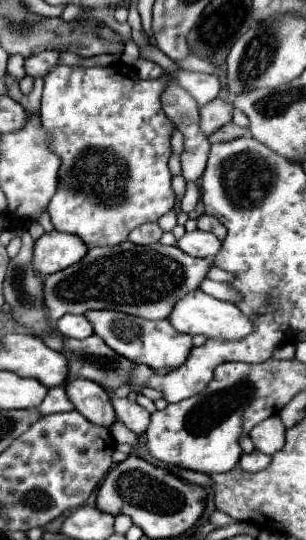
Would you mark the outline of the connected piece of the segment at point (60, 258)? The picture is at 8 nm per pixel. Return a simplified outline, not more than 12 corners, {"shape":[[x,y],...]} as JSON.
{"shape":[[44,233],[34,271],[50,275],[78,263],[88,247],[78,235]]}

